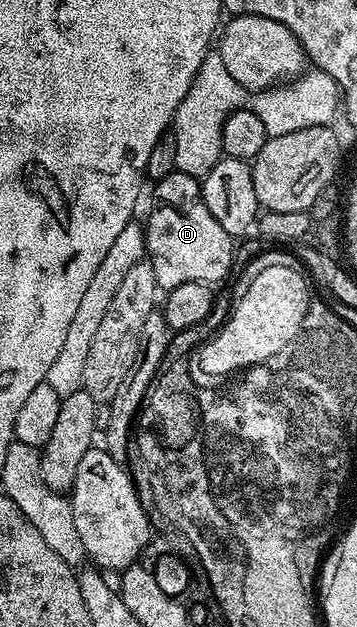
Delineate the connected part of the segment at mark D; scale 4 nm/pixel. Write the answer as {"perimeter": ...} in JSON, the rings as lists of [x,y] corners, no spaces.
{"perimeter":[[[174,170],[163,179],[153,184],[154,204],[150,207],[150,216],[144,219],[144,230],[146,233],[146,255],[149,262],[154,265],[156,281],[163,292],[176,289],[176,285],[188,285],[188,281],[202,282],[209,285],[217,285],[234,264],[235,240],[212,217],[208,205],[204,205],[201,182],[195,176]]]}

